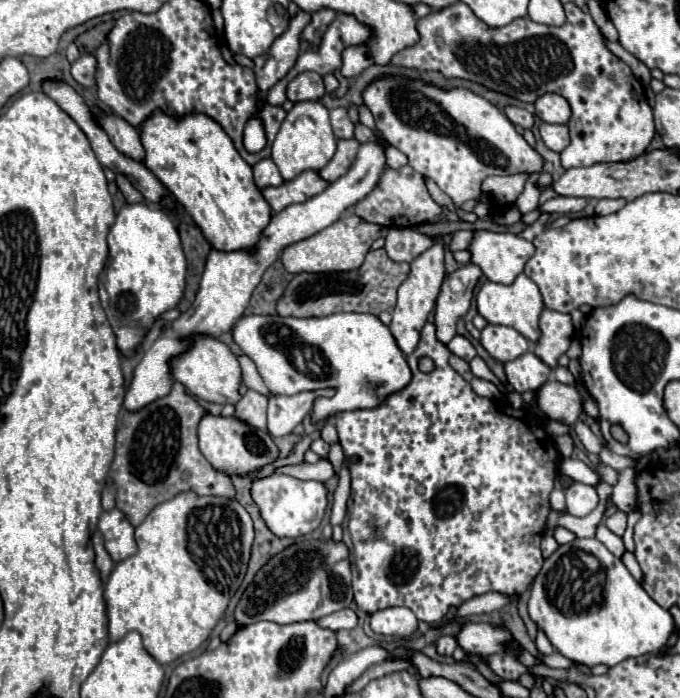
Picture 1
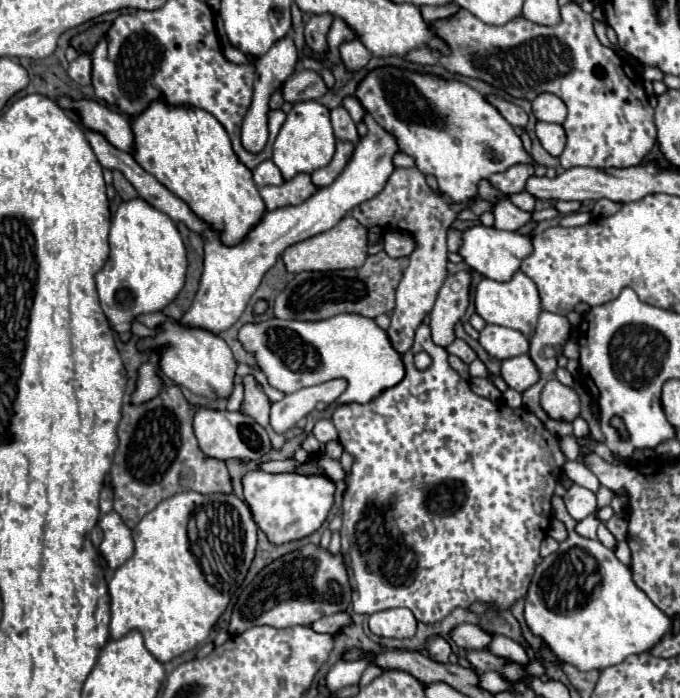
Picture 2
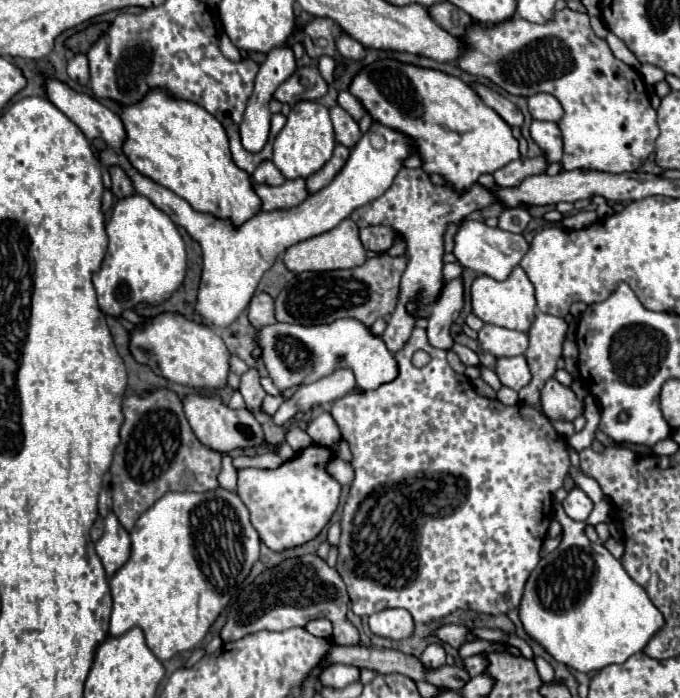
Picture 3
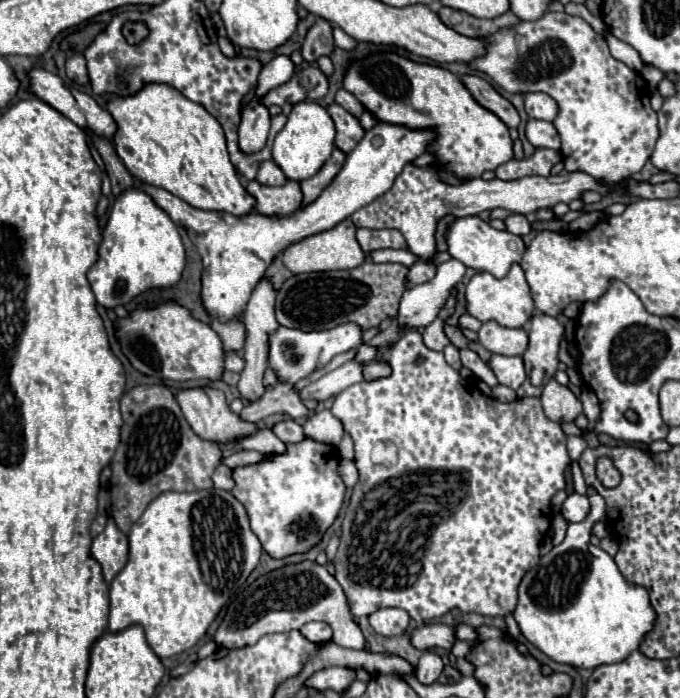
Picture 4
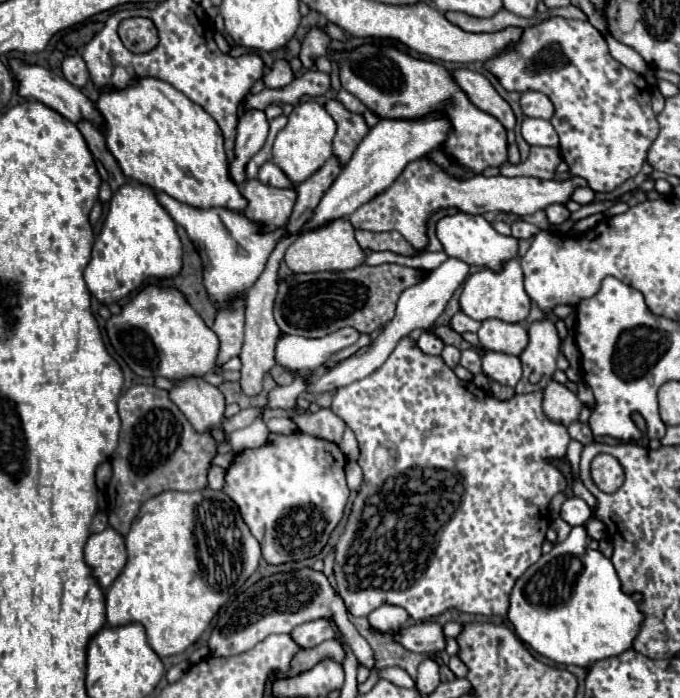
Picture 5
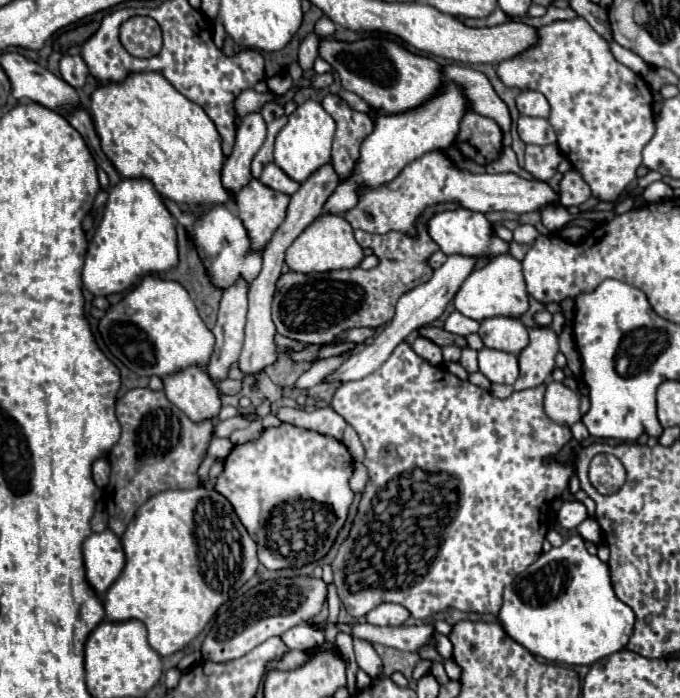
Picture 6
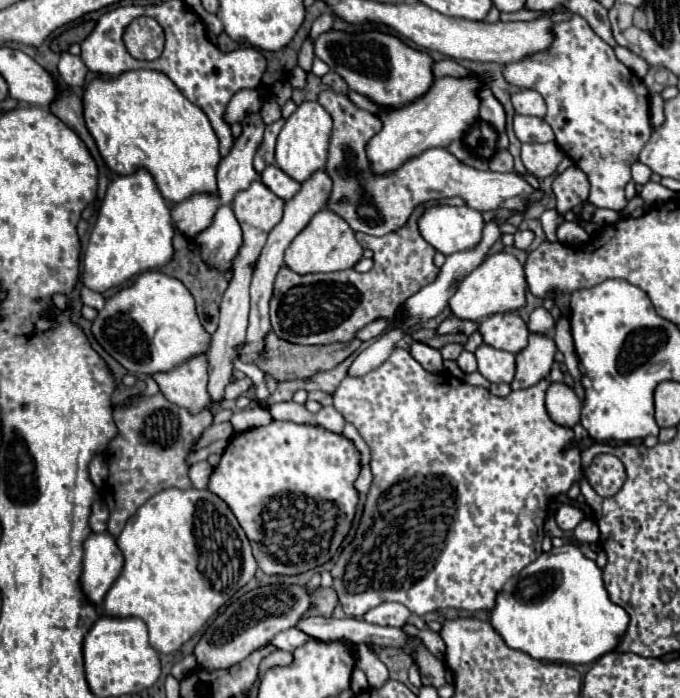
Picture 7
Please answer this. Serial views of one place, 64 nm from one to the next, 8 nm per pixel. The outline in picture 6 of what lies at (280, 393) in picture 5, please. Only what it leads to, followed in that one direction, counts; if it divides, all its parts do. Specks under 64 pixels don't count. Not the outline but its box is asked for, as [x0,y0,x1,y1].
[296,342,366,390]

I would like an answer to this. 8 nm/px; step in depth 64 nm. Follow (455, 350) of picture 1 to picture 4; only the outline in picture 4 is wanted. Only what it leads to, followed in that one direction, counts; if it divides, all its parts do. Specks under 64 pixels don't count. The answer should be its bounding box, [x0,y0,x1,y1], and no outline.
[460,348,498,388]

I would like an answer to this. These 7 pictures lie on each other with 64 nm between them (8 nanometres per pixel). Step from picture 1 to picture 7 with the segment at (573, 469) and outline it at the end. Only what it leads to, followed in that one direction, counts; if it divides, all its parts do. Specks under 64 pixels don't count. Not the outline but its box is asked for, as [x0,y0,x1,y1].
[490,542,630,664]

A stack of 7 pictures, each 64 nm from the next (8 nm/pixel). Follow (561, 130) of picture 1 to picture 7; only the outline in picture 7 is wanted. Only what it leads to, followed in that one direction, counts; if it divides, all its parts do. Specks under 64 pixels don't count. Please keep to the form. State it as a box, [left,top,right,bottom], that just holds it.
[514,116,554,142]

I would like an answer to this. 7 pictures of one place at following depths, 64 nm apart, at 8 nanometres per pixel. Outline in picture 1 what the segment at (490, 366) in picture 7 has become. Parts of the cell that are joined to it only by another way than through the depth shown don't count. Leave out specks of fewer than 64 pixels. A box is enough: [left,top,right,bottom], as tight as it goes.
[504,352,552,394]

